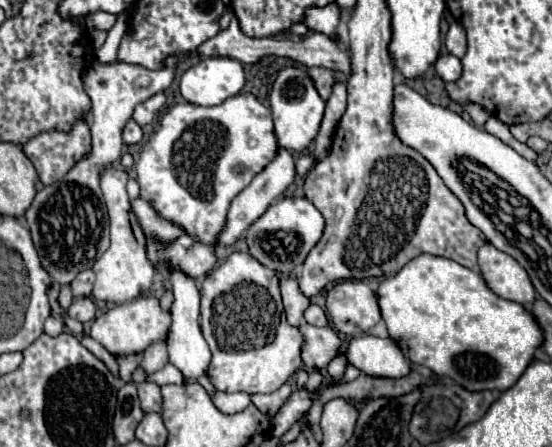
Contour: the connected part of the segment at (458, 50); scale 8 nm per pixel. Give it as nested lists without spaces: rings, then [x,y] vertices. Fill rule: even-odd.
[[[452,22],[444,44],[446,44],[450,54],[454,54],[456,58],[462,58],[466,54],[466,30],[464,30],[464,26],[458,22]]]

